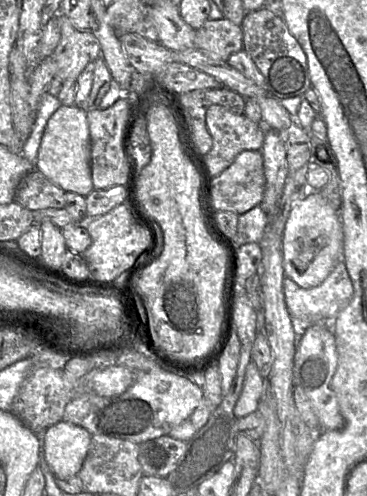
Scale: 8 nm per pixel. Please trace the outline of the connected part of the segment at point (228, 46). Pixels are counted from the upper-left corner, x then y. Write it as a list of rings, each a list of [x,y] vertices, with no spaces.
[[[207,20],[195,33],[195,49],[209,57],[226,62],[234,53],[243,50],[242,26],[230,20]]]

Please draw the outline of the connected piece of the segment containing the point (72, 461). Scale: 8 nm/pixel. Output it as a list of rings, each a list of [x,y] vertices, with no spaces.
[[[66,420],[46,430],[44,458],[56,479],[78,475],[87,456],[91,437],[85,428]]]

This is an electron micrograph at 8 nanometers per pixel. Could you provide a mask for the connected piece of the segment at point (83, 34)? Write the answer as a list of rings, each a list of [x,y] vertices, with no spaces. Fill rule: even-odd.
[[[59,15],[61,37],[52,55],[57,69],[55,77],[63,82],[78,80],[89,63],[102,57],[101,47],[91,31],[76,29],[66,16]]]

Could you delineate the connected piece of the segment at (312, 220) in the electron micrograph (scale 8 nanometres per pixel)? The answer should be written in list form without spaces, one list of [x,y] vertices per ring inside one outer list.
[[[309,191],[303,199],[294,203],[284,228],[284,275],[305,289],[318,286],[343,257],[343,252],[344,231],[340,212],[319,191]]]

